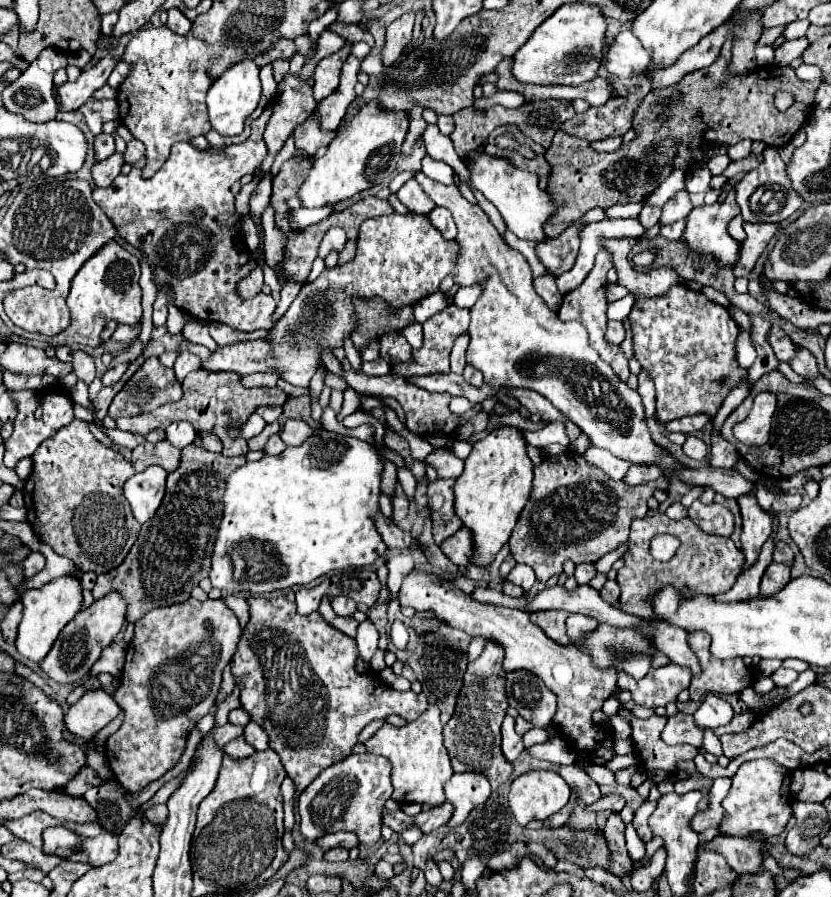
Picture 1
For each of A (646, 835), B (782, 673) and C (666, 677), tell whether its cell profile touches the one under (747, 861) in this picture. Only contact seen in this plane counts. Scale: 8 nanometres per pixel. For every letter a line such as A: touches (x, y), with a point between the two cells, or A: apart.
A: apart
B: apart
C: apart

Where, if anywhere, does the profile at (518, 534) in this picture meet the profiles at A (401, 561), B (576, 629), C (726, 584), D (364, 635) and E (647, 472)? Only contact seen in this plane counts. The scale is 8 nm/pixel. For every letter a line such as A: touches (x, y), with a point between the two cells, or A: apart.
A: apart
B: apart
C: touches (631, 523)
D: apart
E: touches (640, 484)

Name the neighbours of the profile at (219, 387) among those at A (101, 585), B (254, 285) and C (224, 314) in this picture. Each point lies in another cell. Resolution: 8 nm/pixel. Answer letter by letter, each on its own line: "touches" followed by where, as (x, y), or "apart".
A: touches (233, 455)
B: apart
C: apart

